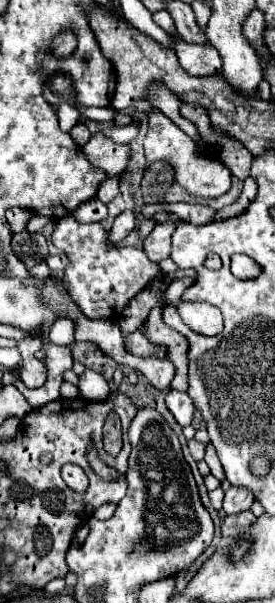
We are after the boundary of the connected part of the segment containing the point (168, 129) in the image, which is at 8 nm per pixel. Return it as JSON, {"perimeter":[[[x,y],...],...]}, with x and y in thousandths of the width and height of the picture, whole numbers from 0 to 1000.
{"perimeter":[[[549,181],[538,196],[542,214],[524,231],[524,284],[545,282],[564,269],[600,264],[625,270],[647,303],[669,313],[684,313],[698,323],[793,327],[793,323],[807,323],[807,320],[822,320],[836,313],[844,287],[793,264],[756,264],[756,260],[735,260],[727,254],[713,254],[705,234],[691,234],[676,227],[676,221],[658,217],[582,182]]]}

